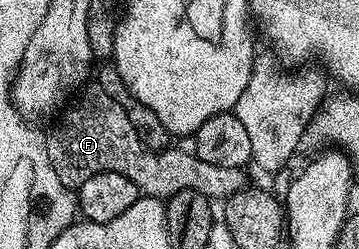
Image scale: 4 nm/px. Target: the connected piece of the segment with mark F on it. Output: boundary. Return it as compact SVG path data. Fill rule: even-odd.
M99 87L91 88L85 88L71 102L73 105L59 114L61 117L56 130L46 137L52 166L58 171L58 179L62 179L68 189L79 190L90 175L103 173L126 175L130 183L140 188L143 196L161 199L173 197L178 191L194 191L209 199L227 199L245 188L244 169L218 167L215 163L206 163L206 159L198 159L195 152L183 153L177 147L159 151L146 147L146 143L138 139L138 131L134 131L130 124L130 115L126 115L123 100L106 95L106 91Z

